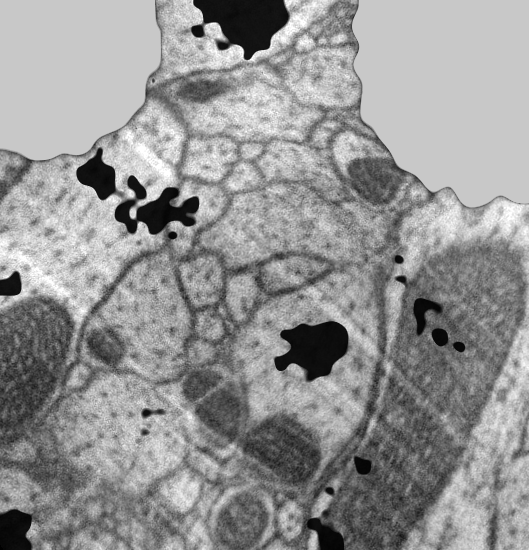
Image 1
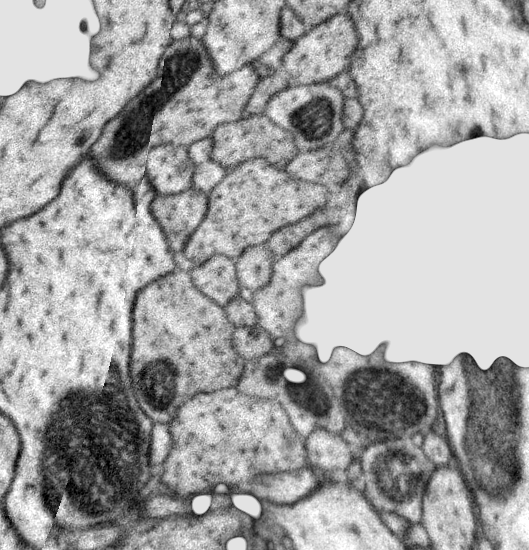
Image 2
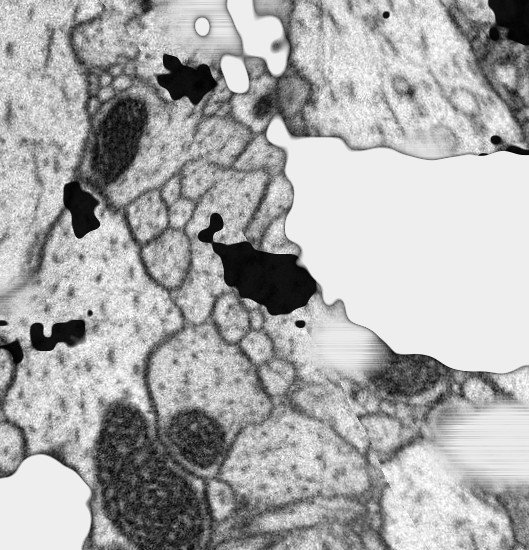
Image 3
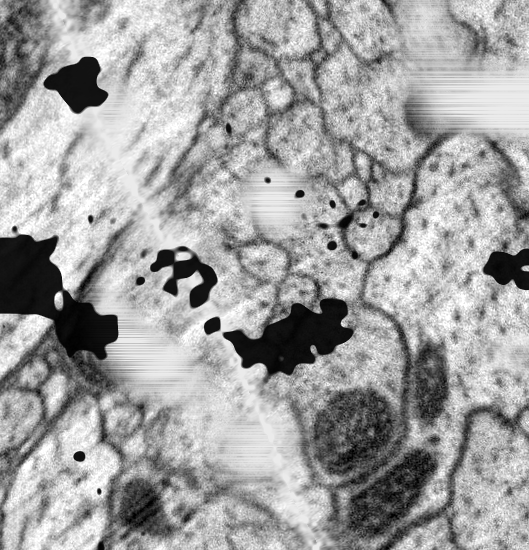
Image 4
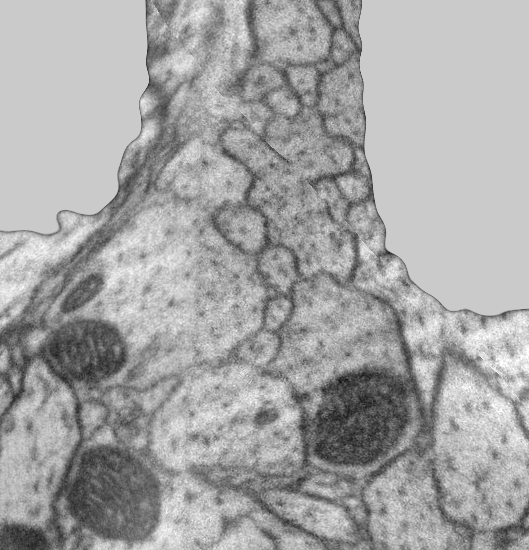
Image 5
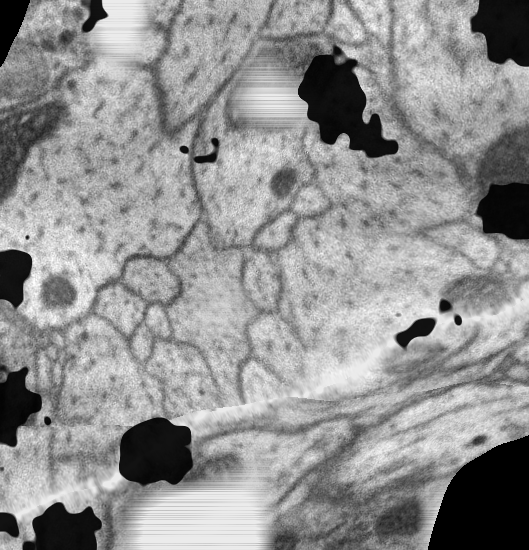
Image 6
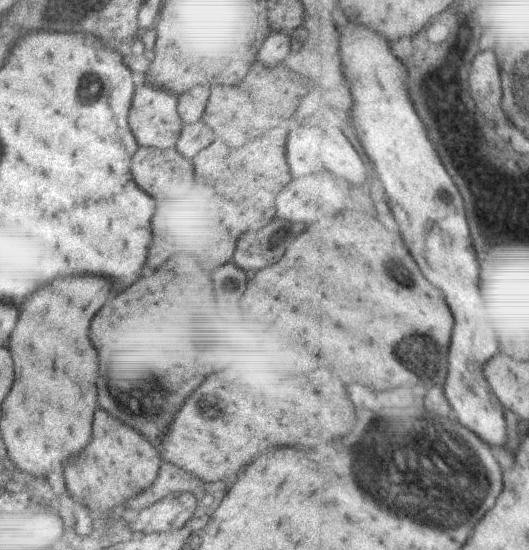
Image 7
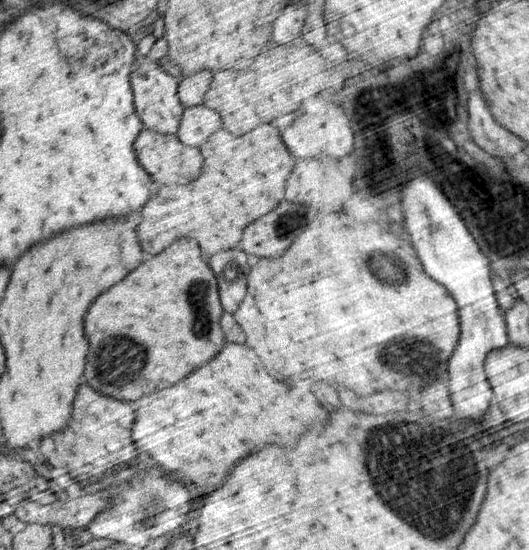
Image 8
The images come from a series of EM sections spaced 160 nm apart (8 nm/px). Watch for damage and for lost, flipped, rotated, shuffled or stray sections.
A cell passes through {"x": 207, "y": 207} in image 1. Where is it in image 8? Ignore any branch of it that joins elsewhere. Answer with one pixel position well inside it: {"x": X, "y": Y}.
{"x": 170, "y": 162}

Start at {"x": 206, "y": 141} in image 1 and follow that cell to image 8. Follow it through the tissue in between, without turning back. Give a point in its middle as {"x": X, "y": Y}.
{"x": 156, "y": 96}

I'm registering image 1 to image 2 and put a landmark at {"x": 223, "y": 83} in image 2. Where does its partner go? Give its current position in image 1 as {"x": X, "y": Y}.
{"x": 315, "y": 100}

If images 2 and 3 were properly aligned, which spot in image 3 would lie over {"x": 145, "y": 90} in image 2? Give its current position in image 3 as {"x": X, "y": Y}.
{"x": 100, "y": 138}

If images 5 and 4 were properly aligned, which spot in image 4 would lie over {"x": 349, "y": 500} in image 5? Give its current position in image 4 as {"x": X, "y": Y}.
{"x": 358, "y": 522}

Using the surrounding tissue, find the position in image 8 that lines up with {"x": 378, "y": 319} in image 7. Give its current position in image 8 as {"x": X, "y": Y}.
{"x": 375, "y": 328}

